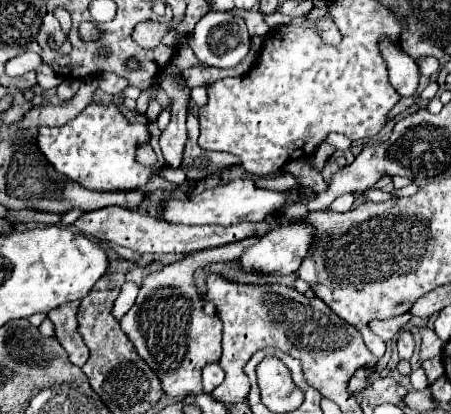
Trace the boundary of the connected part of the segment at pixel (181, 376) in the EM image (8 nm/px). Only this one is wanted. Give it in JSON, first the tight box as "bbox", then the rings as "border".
{"bbox":[121,237,259,397],"border":[[[259,237],[235,241],[231,245],[205,249],[189,255],[185,261],[171,263],[157,273],[151,273],[141,285],[135,305],[121,317],[123,333],[133,341],[139,357],[155,371],[161,389],[167,397],[187,397],[201,393],[201,369],[207,363],[217,363],[221,357],[221,323],[219,317],[205,315],[201,295],[193,283],[193,271],[211,261],[237,259]]]}

